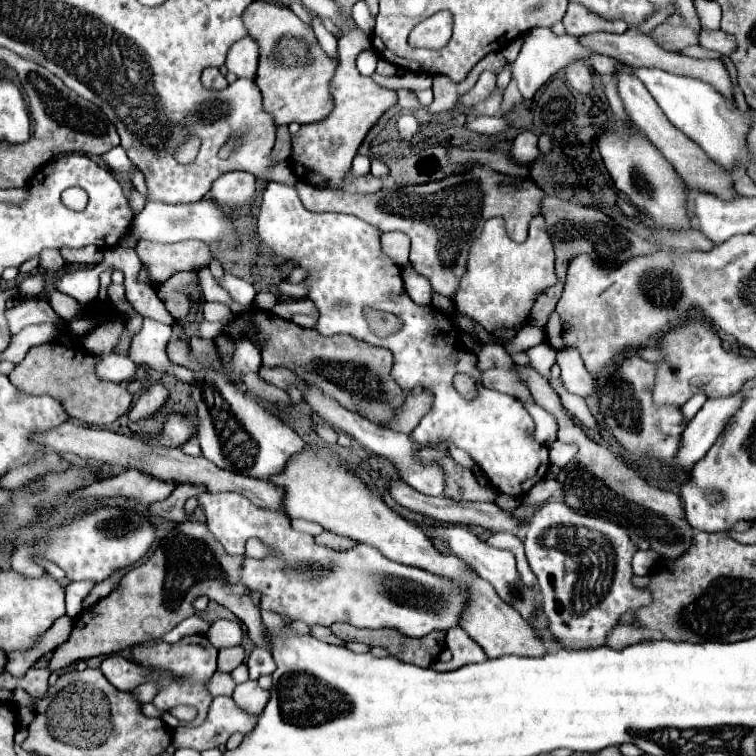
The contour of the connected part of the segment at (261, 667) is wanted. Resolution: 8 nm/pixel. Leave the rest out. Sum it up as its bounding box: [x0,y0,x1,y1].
[247,647,275,679]

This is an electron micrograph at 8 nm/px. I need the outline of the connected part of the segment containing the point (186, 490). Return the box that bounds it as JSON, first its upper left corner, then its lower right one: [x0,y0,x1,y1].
[149,483,207,523]

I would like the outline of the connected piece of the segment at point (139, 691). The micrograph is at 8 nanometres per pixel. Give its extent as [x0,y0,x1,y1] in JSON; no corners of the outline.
[131,683,157,703]

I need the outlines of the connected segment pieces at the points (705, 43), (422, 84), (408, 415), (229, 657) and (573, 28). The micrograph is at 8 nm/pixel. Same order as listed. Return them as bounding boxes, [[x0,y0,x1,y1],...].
[[701,27,733,55],[373,73,433,89],[387,389,433,433],[217,647,245,673],[563,1,627,37]]

